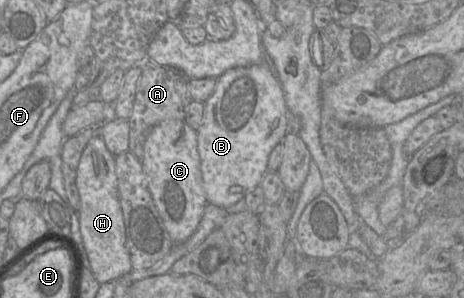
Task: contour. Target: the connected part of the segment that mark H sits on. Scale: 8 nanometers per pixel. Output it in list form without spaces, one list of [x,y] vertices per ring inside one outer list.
[[[97,134],[86,145],[77,168],[76,185],[80,195],[79,223],[83,245],[96,280],[115,282],[132,270],[126,231],[118,196],[115,156]]]

